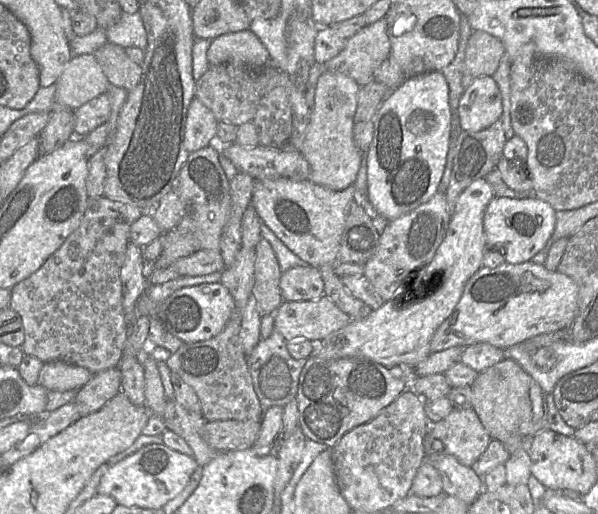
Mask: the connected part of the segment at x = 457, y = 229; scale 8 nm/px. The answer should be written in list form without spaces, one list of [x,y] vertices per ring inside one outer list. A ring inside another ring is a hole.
[[[483,178],[473,181],[460,194],[444,239],[433,259],[427,266],[410,276],[407,282],[412,284],[408,293],[411,303],[406,301],[408,289],[404,285],[392,301],[372,310],[365,318],[350,320],[345,327],[314,342],[311,356],[327,360],[364,357],[386,367],[398,365],[404,368],[413,368],[426,359],[432,353],[430,342],[434,333],[453,312],[468,280],[482,267],[486,250],[483,218],[485,209],[493,197],[491,186]],[[436,272],[441,272],[442,276],[437,275],[432,282],[429,281]],[[412,292],[415,292],[416,296],[410,298]]]

